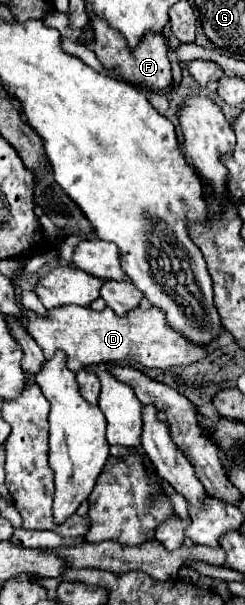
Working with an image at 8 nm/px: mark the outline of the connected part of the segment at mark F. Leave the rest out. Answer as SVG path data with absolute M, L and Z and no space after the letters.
M93 20L93 28L95 28L95 42L93 42L93 52L97 54L99 62L103 64L103 68L107 72L117 74L123 82L147 90L147 92L161 92L161 90L169 90L173 88L173 76L171 76L171 62L167 56L167 44L163 40L161 34L145 34L145 38L141 40L141 44L137 48L129 48L125 44L125 38L107 26L105 20Z

